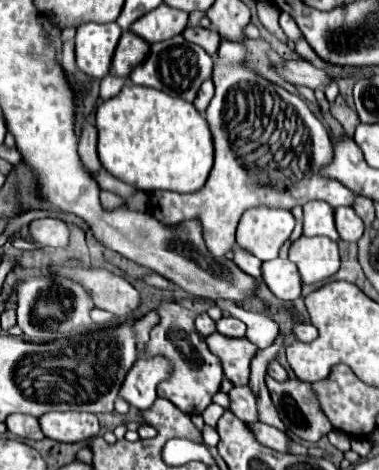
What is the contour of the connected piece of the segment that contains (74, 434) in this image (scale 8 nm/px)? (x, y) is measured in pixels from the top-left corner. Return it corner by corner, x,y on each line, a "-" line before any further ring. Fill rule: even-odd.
48,412
40,416
40,426
56,442
84,442
100,434
96,414
88,412

